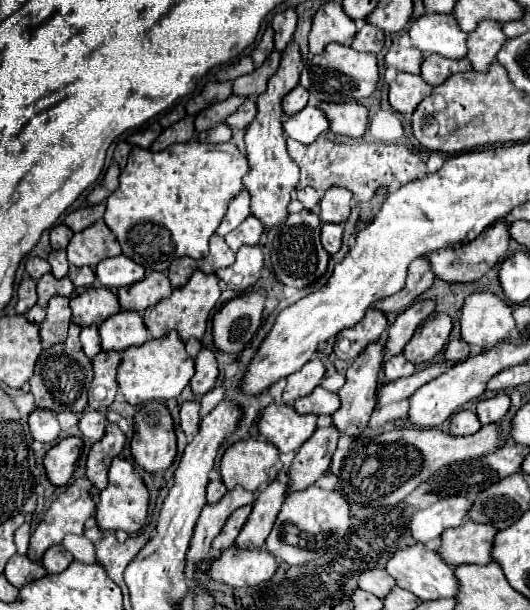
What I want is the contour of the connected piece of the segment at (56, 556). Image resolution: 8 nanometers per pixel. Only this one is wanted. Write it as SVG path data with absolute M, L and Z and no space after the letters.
M60 544L48 548L44 552L44 558L42 558L42 566L46 568L48 574L58 574L58 572L66 570L70 562L72 562L72 554Z

